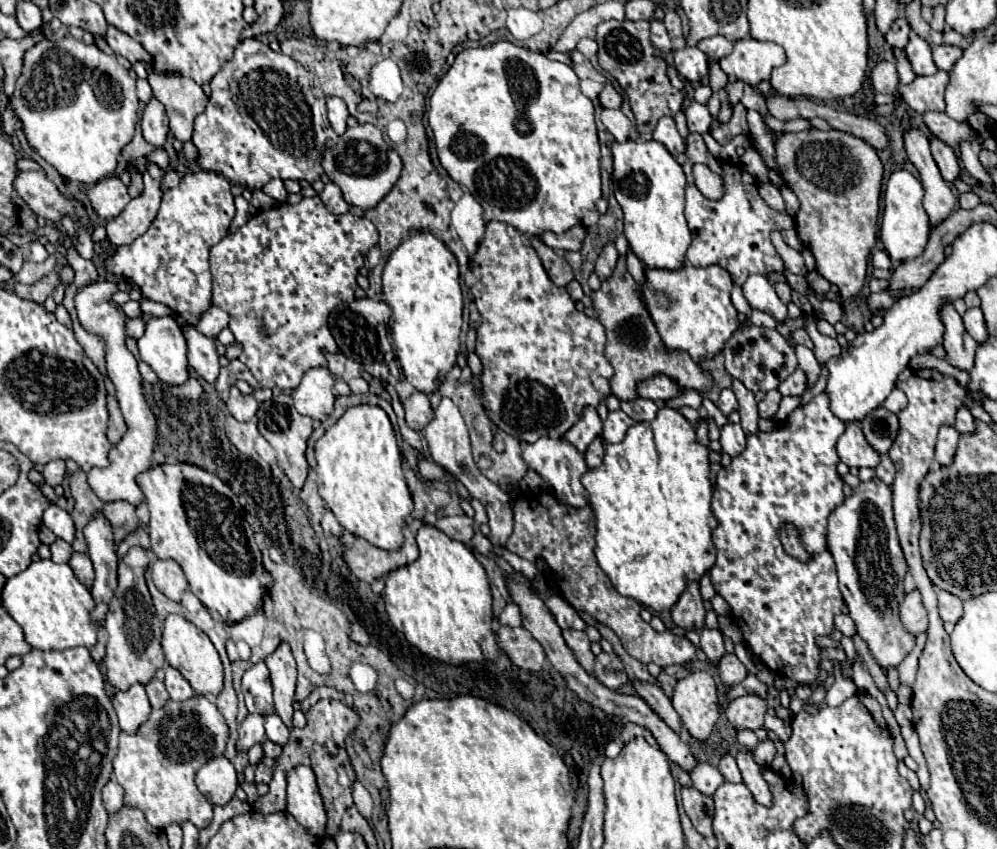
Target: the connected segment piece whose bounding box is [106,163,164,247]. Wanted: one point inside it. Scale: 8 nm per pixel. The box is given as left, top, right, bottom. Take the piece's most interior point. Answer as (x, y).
(138, 215)

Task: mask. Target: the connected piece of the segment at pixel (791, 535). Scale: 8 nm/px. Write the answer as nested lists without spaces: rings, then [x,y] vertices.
[[[786,525],[784,529],[780,529],[780,539],[782,545],[786,549],[786,553],[792,553],[792,557],[796,557],[798,561],[808,561],[808,553],[802,549],[798,537],[796,537],[796,529],[792,529],[792,525]]]

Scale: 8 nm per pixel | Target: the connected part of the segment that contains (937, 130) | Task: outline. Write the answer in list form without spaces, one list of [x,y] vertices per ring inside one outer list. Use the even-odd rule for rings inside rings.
[[[926,111],[922,113],[922,119],[926,123],[926,127],[944,143],[948,143],[954,153],[960,157],[958,151],[958,143],[962,139],[972,139],[974,137],[974,129],[970,129],[966,123],[956,123],[952,121],[946,113],[934,113],[934,111]]]

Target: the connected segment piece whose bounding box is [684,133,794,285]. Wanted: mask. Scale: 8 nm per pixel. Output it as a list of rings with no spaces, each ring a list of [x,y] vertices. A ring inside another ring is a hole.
[[[698,133],[688,135],[686,155],[688,155],[688,161],[684,163],[684,173],[686,173],[688,183],[686,183],[686,211],[684,213],[686,213],[690,233],[692,233],[692,243],[686,251],[686,261],[694,267],[720,265],[732,275],[736,285],[742,285],[746,277],[752,273],[768,275],[772,271],[782,271],[784,263],[770,241],[770,231],[790,229],[794,225],[792,217],[778,213],[764,203],[764,199],[758,195],[756,179],[742,165],[730,165],[730,163],[724,165],[718,159],[714,159],[708,153]],[[694,163],[704,163],[714,173],[726,179],[726,197],[710,201],[698,191],[698,187],[694,185],[694,177],[692,177]]]

